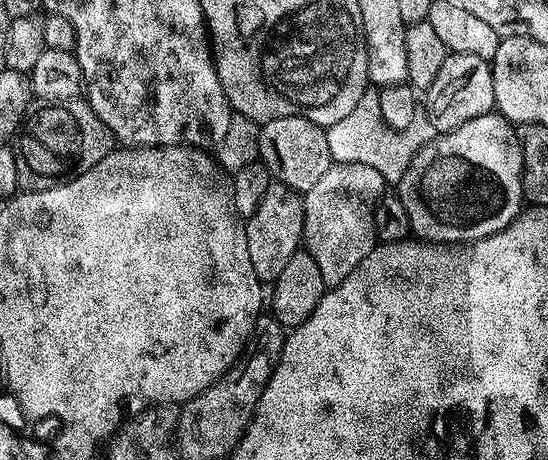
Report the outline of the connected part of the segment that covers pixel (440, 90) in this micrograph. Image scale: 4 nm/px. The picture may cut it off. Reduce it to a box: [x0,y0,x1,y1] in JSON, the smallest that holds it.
[424,53,495,134]

